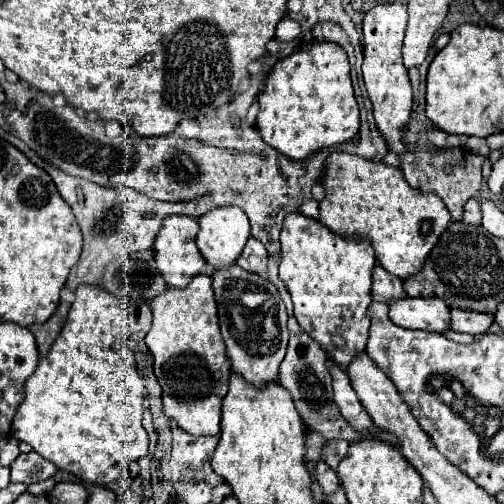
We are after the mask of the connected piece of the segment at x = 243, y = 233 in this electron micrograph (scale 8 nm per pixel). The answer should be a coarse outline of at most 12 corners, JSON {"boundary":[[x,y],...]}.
{"boundary":[[234,205],[198,217],[202,257],[232,265],[250,237],[248,217]]}

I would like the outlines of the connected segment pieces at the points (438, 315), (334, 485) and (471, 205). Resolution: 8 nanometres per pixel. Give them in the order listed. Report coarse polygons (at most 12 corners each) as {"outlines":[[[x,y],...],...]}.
{"outlines":[[[436,297],[390,299],[390,319],[442,333],[450,309]],[[324,461],[316,467],[316,479],[326,495],[340,485],[336,471]],[[471,198],[464,205],[462,222],[480,223],[478,201]]]}

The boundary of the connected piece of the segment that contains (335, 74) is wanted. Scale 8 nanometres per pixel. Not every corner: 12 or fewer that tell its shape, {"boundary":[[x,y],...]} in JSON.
{"boundary":[[304,43],[264,77],[256,127],[292,159],[360,127],[346,51]]}

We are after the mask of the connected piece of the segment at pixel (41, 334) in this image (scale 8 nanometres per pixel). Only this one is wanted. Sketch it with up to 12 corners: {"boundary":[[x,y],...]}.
{"boundary":[[60,301],[48,321],[30,325],[40,355],[46,355],[66,321],[70,303]]}

